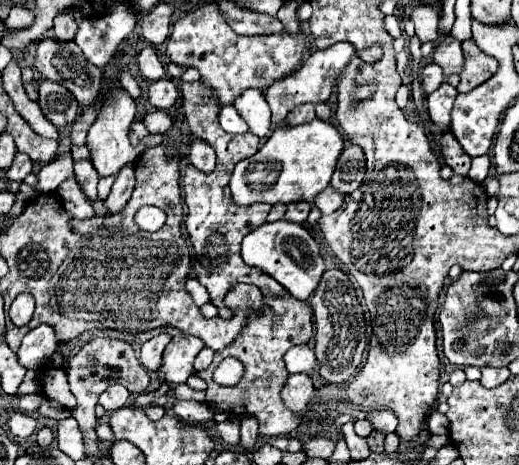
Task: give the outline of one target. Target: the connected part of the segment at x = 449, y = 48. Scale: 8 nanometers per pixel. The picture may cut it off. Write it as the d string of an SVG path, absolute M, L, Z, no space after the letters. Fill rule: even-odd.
M443 39L435 51L433 51L433 63L441 65L441 69L445 71L445 75L451 73L461 73L465 59L463 59L463 51L461 51L461 43L449 39Z

